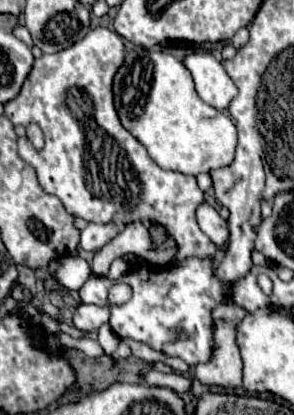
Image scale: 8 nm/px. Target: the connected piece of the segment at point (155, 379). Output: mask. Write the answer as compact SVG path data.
M152 370L148 373L143 373L142 378L149 385L156 385L159 387L167 387L175 390L178 393L187 393L191 389L190 379L178 373L162 373Z

